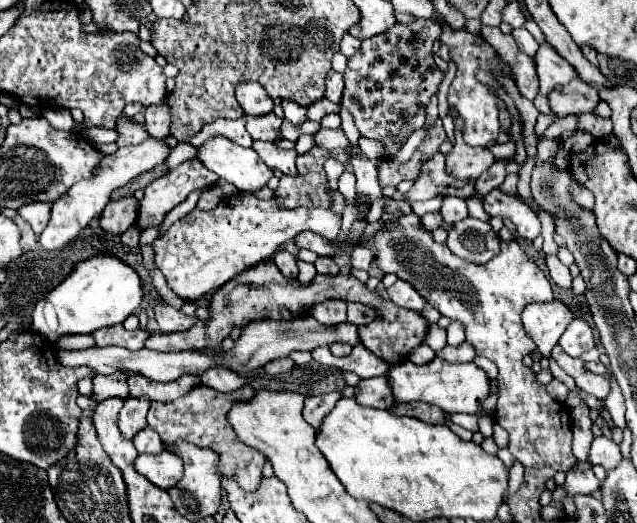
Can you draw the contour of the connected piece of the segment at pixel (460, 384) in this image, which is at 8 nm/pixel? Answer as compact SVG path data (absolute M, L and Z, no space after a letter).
M434 358L432 362L418 366L410 360L404 360L402 364L390 366L386 378L396 402L418 400L426 404L438 404L438 408L442 408L444 412L474 414L478 412L480 402L486 400L490 392L488 376L474 362L446 362L442 358Z

